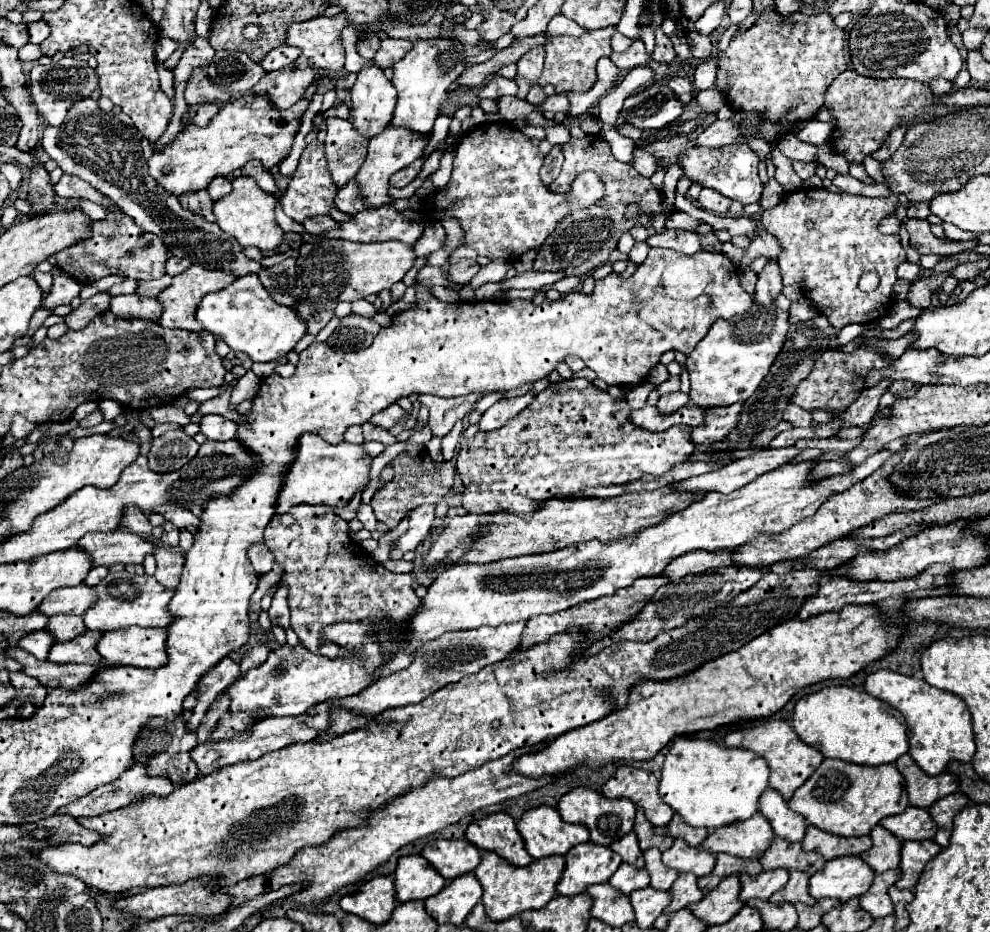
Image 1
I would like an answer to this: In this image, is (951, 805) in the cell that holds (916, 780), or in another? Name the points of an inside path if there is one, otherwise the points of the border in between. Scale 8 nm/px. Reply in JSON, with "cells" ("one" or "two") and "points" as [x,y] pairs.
{"cells":"two","points":[[928,809],[930,808],[930,806],[934,805],[934,802],[938,802],[938,800],[941,800],[946,796],[950,796],[950,794],[954,794]]}

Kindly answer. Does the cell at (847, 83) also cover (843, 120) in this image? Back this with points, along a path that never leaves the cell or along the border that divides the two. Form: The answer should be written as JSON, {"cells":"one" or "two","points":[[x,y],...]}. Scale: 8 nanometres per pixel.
{"cells":"one","points":[[854,113]]}

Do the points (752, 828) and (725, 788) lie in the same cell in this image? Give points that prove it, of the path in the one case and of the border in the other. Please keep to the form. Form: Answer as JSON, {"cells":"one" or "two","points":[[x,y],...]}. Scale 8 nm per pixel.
{"cells":"two","points":[[709,833],[712,833],[716,828],[748,820],[748,818],[751,818],[758,812]]}

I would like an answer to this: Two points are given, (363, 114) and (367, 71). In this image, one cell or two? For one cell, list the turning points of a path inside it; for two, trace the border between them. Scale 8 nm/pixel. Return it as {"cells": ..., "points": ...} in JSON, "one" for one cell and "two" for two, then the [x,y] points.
{"cells":"one","points":[[373,94]]}

